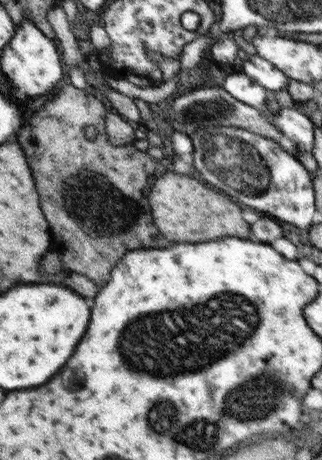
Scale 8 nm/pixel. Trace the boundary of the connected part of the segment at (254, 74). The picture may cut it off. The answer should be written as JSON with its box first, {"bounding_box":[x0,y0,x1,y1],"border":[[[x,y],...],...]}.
{"bounding_box":[239,54,289,93],"border":[[[258,54],[246,57],[239,70],[272,93],[284,91],[288,87],[289,77]]]}

